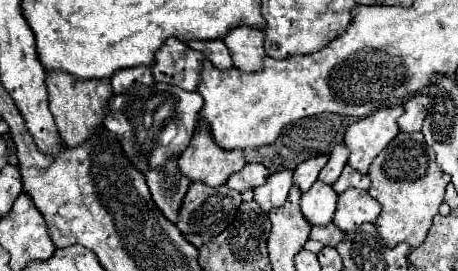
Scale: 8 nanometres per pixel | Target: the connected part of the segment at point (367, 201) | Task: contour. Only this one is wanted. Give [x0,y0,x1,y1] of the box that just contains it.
[334,190,380,232]

